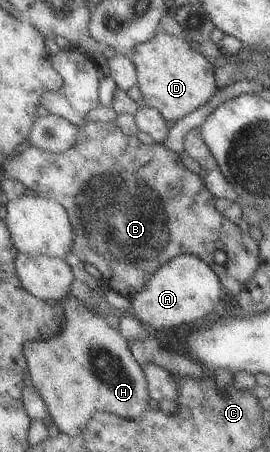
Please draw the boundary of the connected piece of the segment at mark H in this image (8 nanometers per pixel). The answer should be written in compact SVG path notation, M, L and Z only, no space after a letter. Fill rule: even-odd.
M72 294L60 299L65 310L65 322L62 330L52 338L45 341L28 341L24 343L24 356L28 360L30 380L40 392L49 408L49 416L60 432L70 436L78 436L94 416L95 412L109 412L124 417L135 419L153 407L147 389L147 380L136 357L129 347L128 337L113 328L105 319L106 311L101 308L92 308Z

